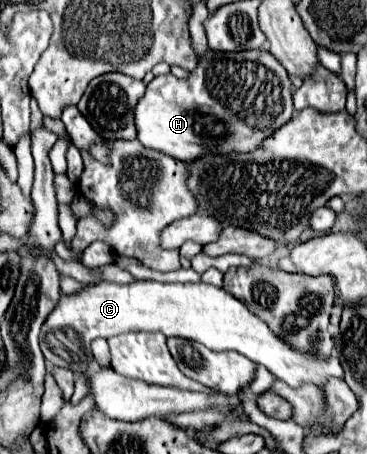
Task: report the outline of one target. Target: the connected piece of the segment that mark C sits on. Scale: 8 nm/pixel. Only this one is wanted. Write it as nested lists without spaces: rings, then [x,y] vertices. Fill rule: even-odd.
[[[101,281],[89,285],[73,295],[63,295],[57,307],[47,315],[41,327],[41,351],[47,361],[57,367],[67,367],[75,373],[83,373],[91,363],[91,341],[97,337],[109,339],[113,335],[129,331],[161,331],[167,337],[183,337],[189,341],[203,343],[213,351],[237,351],[249,357],[253,363],[267,367],[277,379],[291,387],[301,383],[321,385],[327,377],[343,377],[343,367],[337,357],[321,359],[315,355],[299,353],[289,343],[281,341],[273,331],[257,319],[239,299],[227,291],[207,285],[207,283],[159,283],[159,281],[133,281],[129,285],[119,285],[111,281]],[[71,329],[79,341],[79,347],[71,353],[71,361],[63,359],[49,347],[49,333]]]

